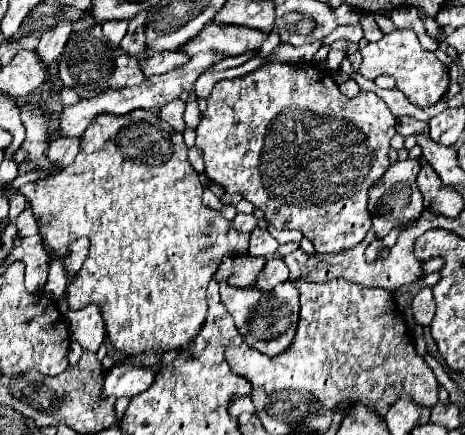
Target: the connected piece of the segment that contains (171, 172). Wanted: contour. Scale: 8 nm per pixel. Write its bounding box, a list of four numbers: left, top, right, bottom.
[19,109,248,355]

